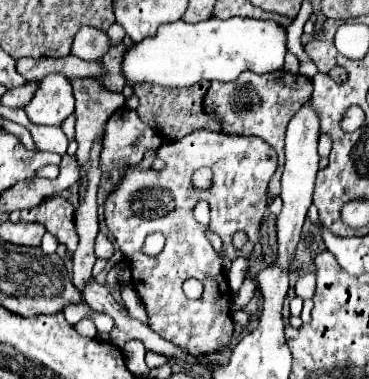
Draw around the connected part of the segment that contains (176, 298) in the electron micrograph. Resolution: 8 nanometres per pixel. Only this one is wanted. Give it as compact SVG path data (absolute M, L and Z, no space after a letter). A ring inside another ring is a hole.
M194 131L180 141L162 145L158 149L158 157L162 157L166 161L164 171L140 169L140 167L126 169L120 183L112 189L112 193L104 201L104 219L106 219L110 233L114 235L116 243L118 243L120 251L126 253L130 259L132 285L146 307L148 325L152 327L152 331L156 331L162 339L166 339L178 347L184 347L192 355L214 355L230 343L232 333L234 333L234 323L230 317L230 289L228 289L226 273L222 269L222 259L214 251L212 243L206 239L206 231L220 235L230 259L252 255L254 245L260 243L260 219L268 207L268 191L266 189L268 189L270 177L276 171L276 151L272 151L272 147L268 147L268 143L264 143L262 139L256 139L256 137L236 137L236 135L222 135L222 133L212 133L212 131ZM198 167L210 167L214 171L214 185L208 191L198 191L190 183L192 173ZM198 201L208 201L208 205L210 205L210 223L206 227L200 223L194 223L192 211ZM154 231L164 233L166 247L158 257L148 257L140 249L142 249L144 239ZM236 231L248 233L248 241L240 249L236 249L232 245L232 235ZM190 277L202 281L202 285L204 285L204 293L196 301L186 299L186 295L182 291L182 283Z

